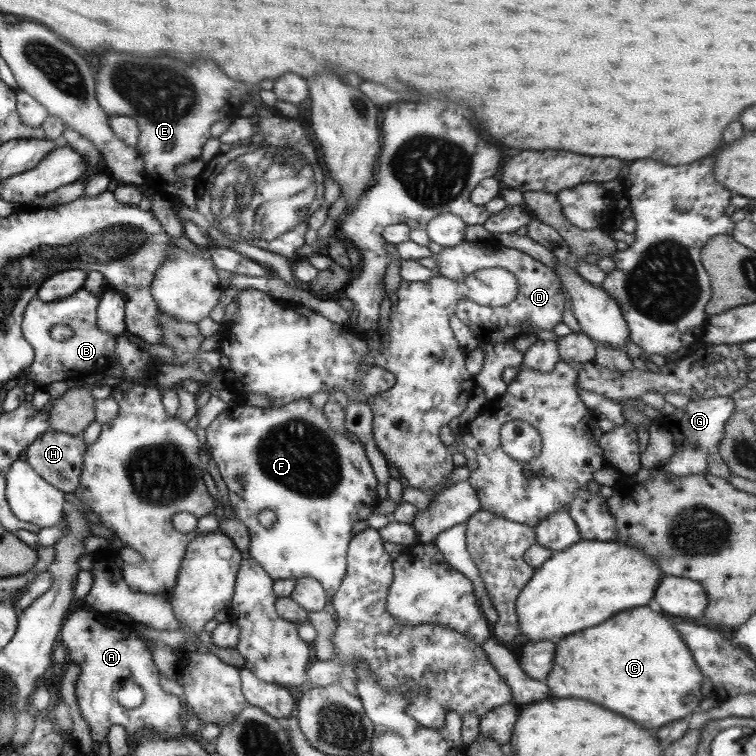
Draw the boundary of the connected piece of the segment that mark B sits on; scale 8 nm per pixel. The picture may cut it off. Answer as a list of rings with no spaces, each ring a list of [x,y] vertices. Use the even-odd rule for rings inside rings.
[[[82,288],[56,301],[42,301],[36,296],[29,300],[22,314],[20,330],[23,339],[33,348],[34,358],[25,381],[33,383],[36,388],[47,388],[59,380],[81,380],[91,372],[104,373],[109,365],[116,362],[116,337],[97,329],[97,302],[98,295]],[[55,325],[66,326],[72,336],[62,342],[52,340],[49,330]]]

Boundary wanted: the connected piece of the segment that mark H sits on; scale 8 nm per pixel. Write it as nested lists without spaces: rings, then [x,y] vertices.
[[[48,429],[41,436],[37,436],[22,453],[22,458],[29,467],[35,471],[45,482],[48,482],[62,493],[73,493],[79,484],[79,474],[82,471],[82,463],[86,444],[81,435],[71,436],[63,432],[55,432]]]

